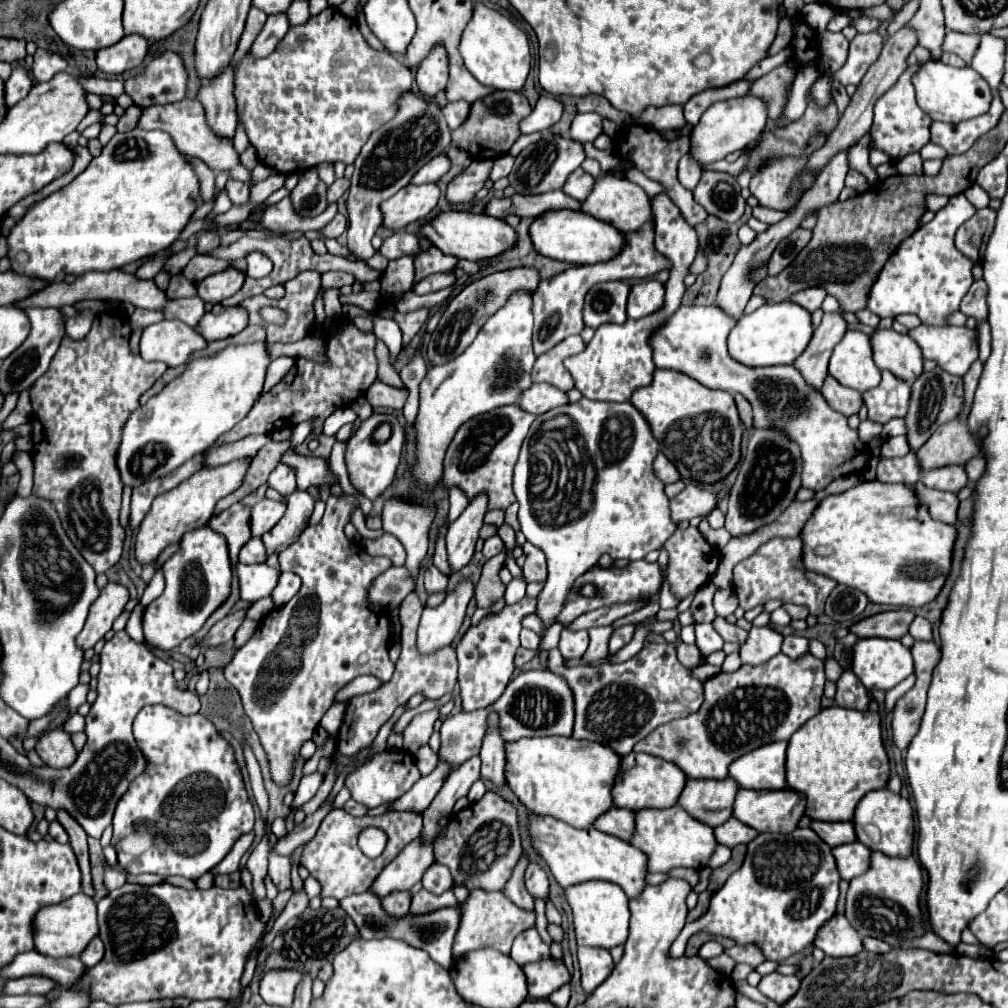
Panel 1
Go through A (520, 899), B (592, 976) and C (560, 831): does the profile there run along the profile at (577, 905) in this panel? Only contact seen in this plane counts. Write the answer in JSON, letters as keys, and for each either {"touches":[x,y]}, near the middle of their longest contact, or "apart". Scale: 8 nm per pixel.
{"A":"apart","B":{"touches":[593,947]},"C":{"touches":[602,880]}}

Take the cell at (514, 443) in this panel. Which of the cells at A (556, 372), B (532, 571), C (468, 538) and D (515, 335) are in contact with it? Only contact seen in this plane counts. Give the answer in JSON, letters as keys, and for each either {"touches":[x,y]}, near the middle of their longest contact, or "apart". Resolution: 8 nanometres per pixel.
{"A":"apart","B":"apart","C":{"touches":[486,495]},"D":{"touches":[464,423]}}

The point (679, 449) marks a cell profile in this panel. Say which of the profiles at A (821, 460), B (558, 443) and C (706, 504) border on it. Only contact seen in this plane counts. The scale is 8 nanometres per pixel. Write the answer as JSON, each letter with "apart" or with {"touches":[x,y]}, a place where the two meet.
{"A":{"touches":[696,380]},"B":{"touches":[647,423]},"C":{"touches":[696,483]}}

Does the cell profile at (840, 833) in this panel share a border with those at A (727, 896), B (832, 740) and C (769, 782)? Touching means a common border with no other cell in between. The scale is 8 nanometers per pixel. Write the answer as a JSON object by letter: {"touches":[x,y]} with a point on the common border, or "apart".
{"A":{"touches":[820,837]},"B":{"touches":[832,821]},"C":"apart"}

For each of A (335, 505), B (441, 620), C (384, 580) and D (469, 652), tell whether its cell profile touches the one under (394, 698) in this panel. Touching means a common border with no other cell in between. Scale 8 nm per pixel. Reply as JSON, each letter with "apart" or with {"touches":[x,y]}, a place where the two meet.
{"A":{"touches":[392,674]},"B":{"touches":[416,639]},"C":{"touches":[405,597]},"D":{"touches":[457,669]}}

